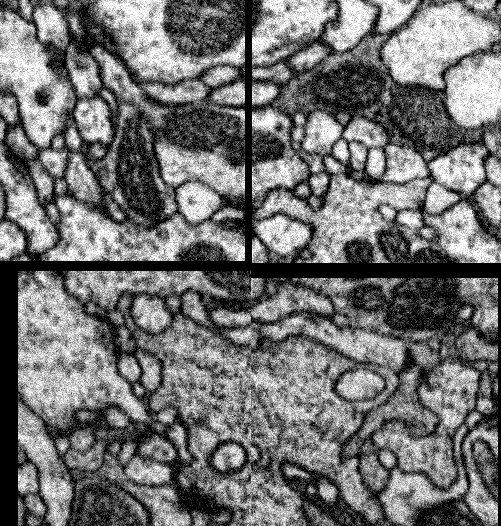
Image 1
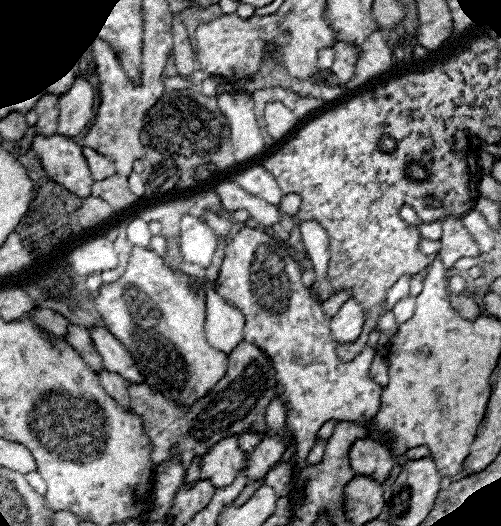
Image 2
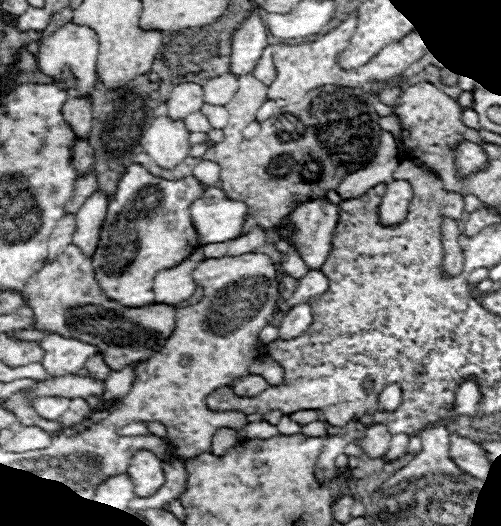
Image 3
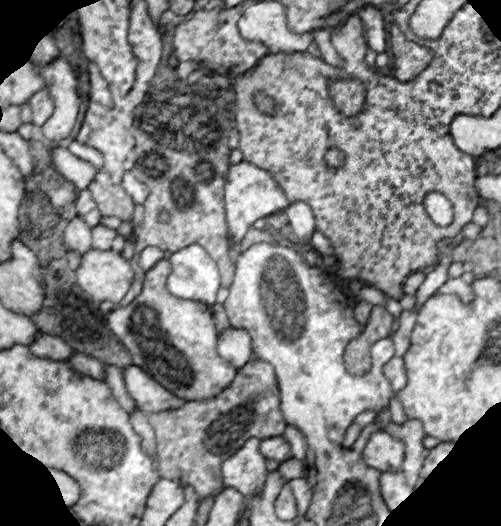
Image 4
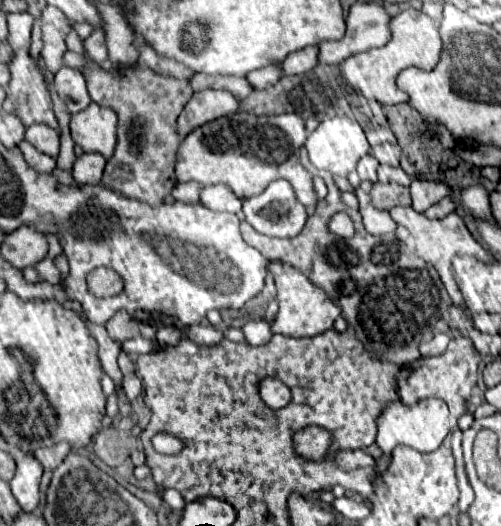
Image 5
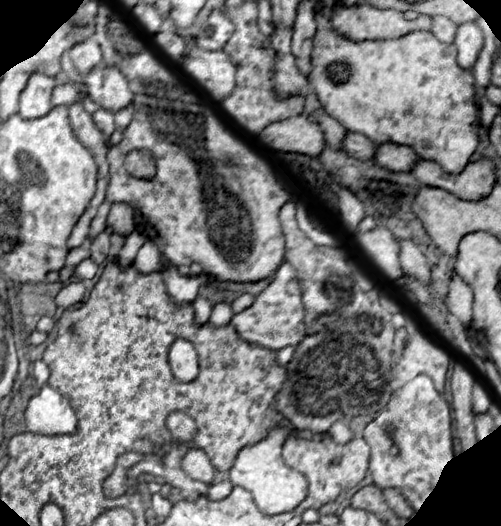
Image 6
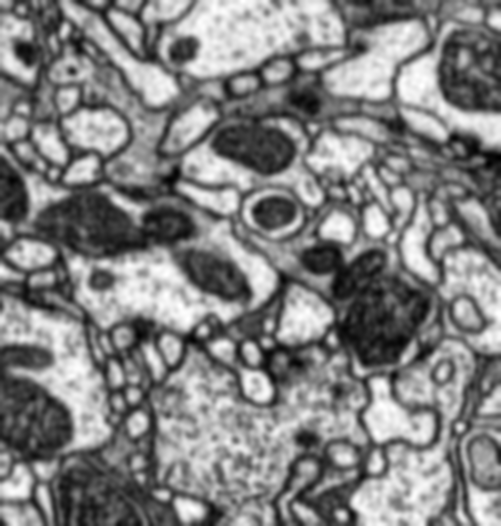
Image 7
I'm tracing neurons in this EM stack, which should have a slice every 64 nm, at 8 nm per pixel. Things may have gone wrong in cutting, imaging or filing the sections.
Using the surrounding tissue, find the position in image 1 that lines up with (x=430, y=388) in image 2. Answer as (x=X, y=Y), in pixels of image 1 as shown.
(x=51, y=344)

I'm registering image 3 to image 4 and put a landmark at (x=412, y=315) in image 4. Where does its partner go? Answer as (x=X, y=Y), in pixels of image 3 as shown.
(x=281, y=430)

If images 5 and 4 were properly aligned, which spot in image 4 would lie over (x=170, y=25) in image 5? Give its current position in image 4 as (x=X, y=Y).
(x=117, y=476)

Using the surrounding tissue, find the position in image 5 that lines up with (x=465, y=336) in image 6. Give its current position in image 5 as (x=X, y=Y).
(x=460, y=154)

